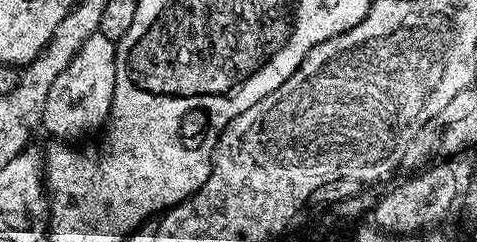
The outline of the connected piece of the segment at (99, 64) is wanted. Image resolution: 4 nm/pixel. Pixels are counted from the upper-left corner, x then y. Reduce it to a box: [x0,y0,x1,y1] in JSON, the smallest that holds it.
[42,34,116,141]

